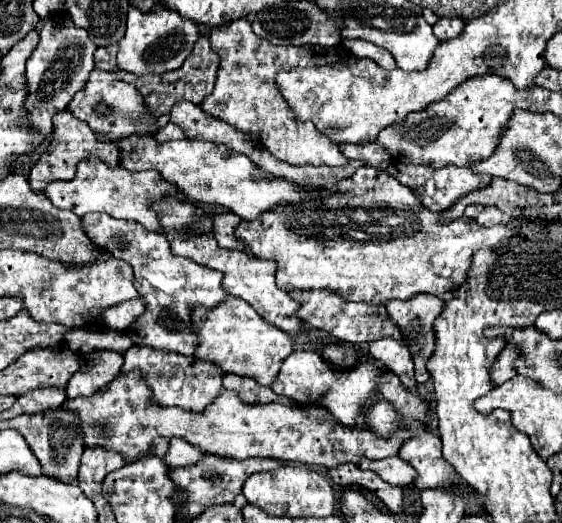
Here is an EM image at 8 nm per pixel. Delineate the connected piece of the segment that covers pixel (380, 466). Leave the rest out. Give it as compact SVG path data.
M390 456L390 458L382 458L382 460L362 458L358 468L376 472L388 484L410 486L410 482L414 482L414 468L410 464L406 464L406 462L402 462L402 458L398 458L398 456Z

